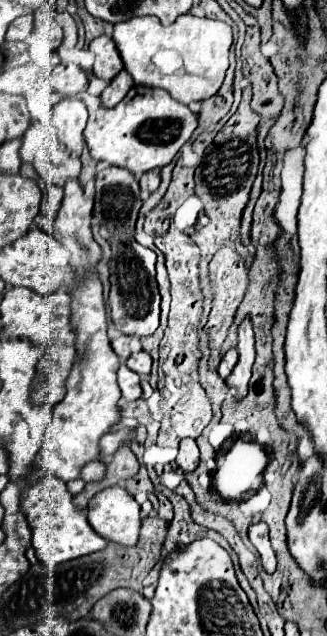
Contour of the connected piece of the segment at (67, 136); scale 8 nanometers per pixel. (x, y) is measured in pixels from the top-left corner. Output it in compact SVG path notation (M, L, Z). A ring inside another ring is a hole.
M63 97L53 111L59 141L75 155L83 151L83 129L87 123L87 107L75 97Z

